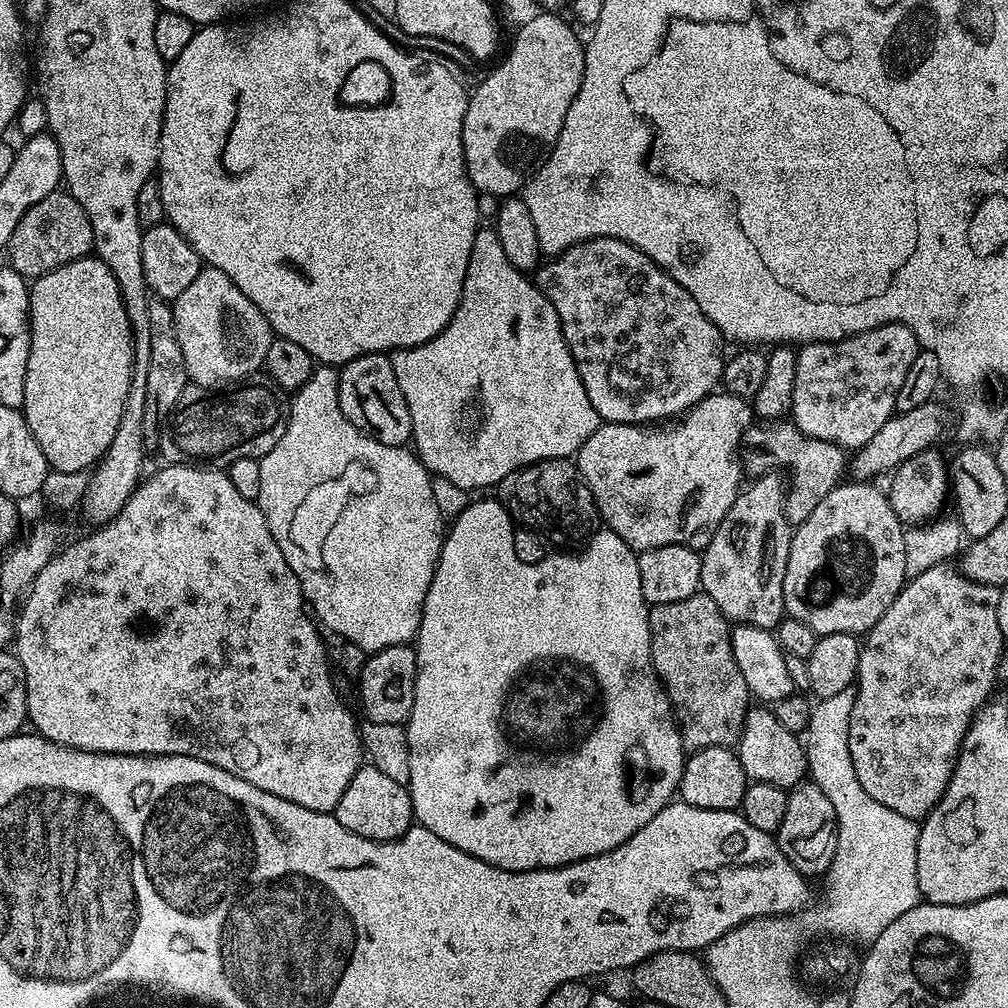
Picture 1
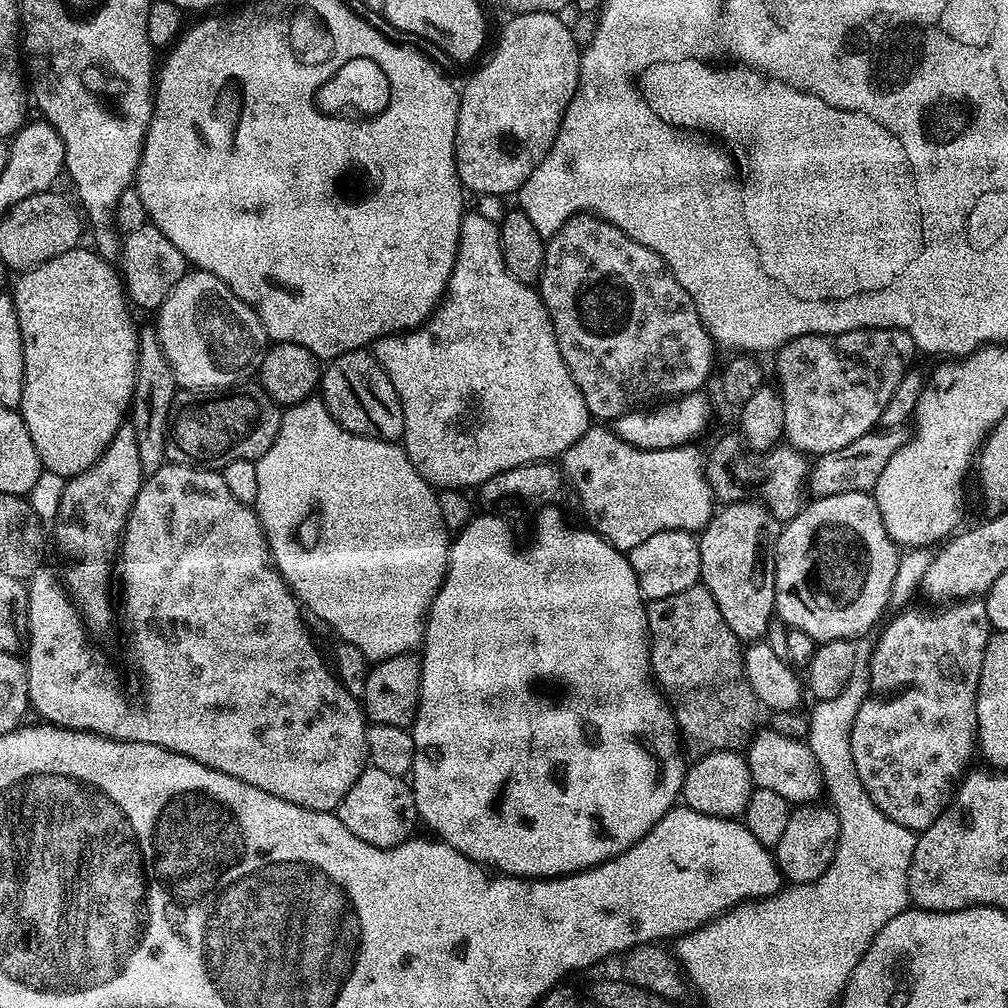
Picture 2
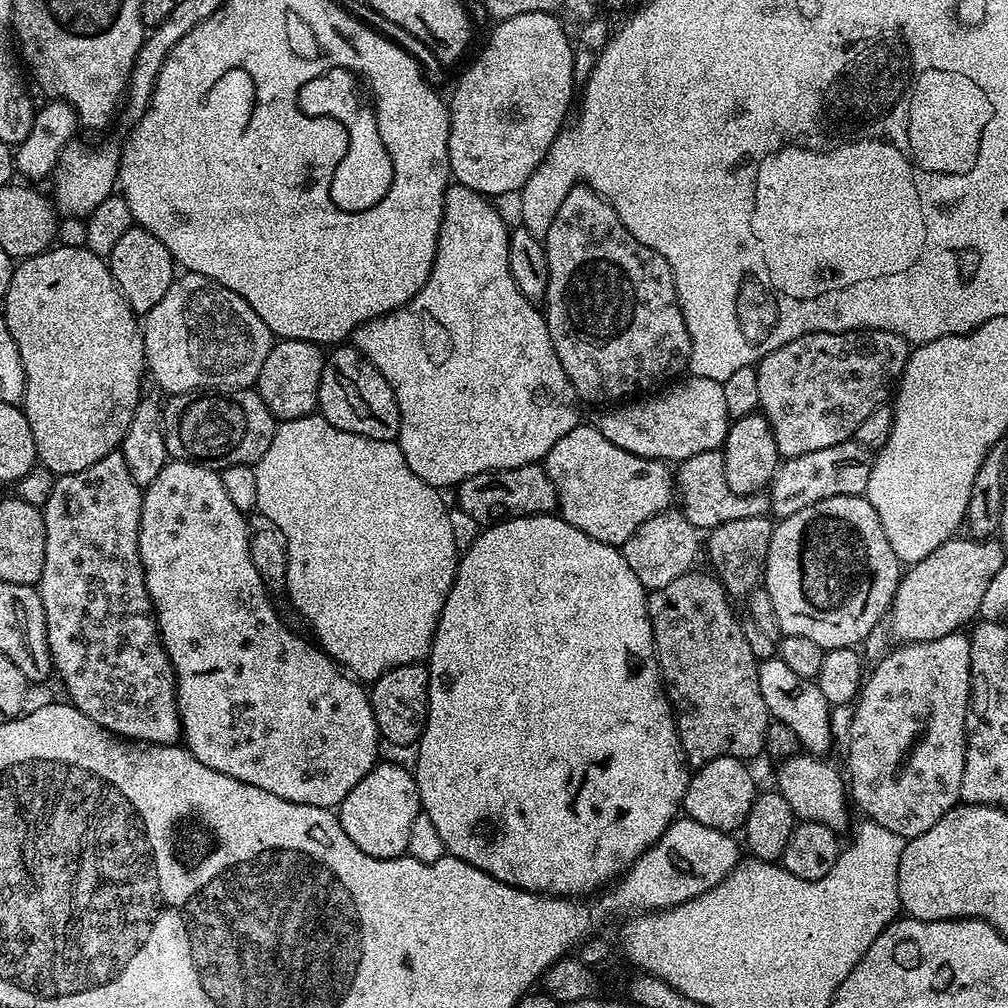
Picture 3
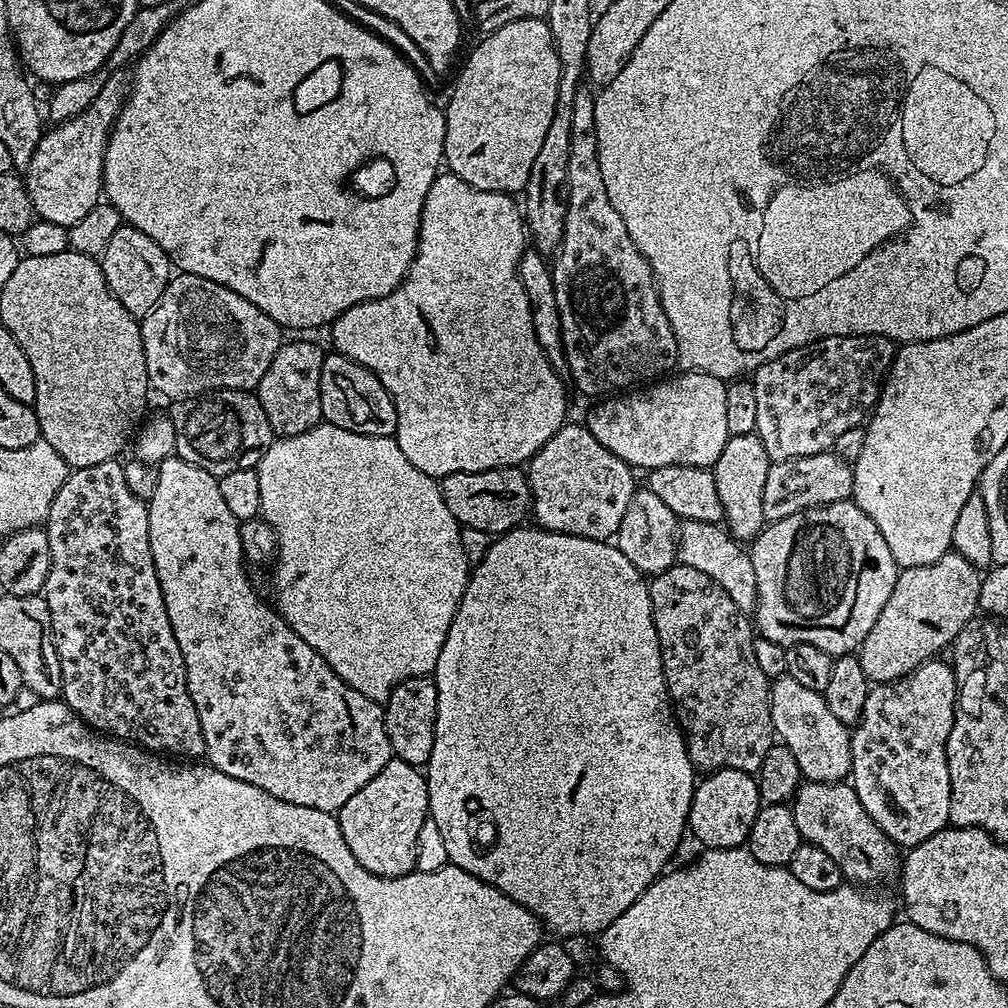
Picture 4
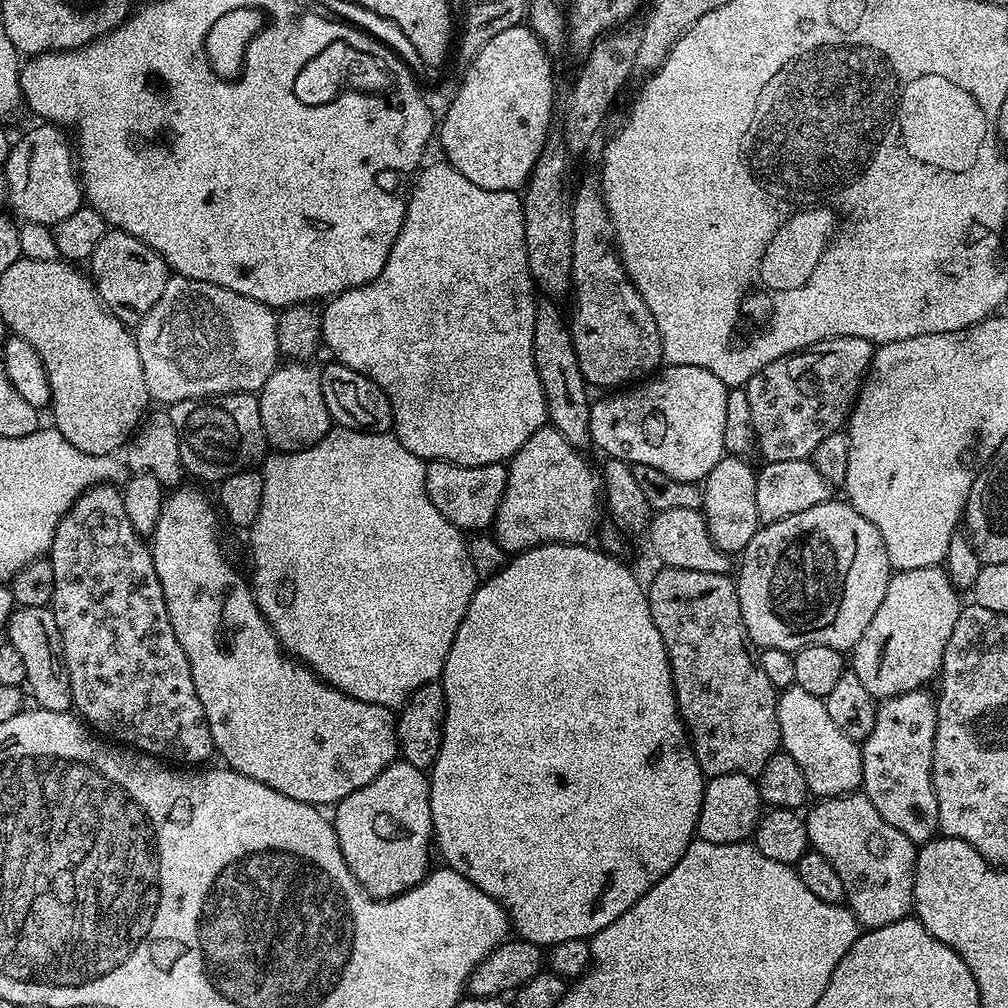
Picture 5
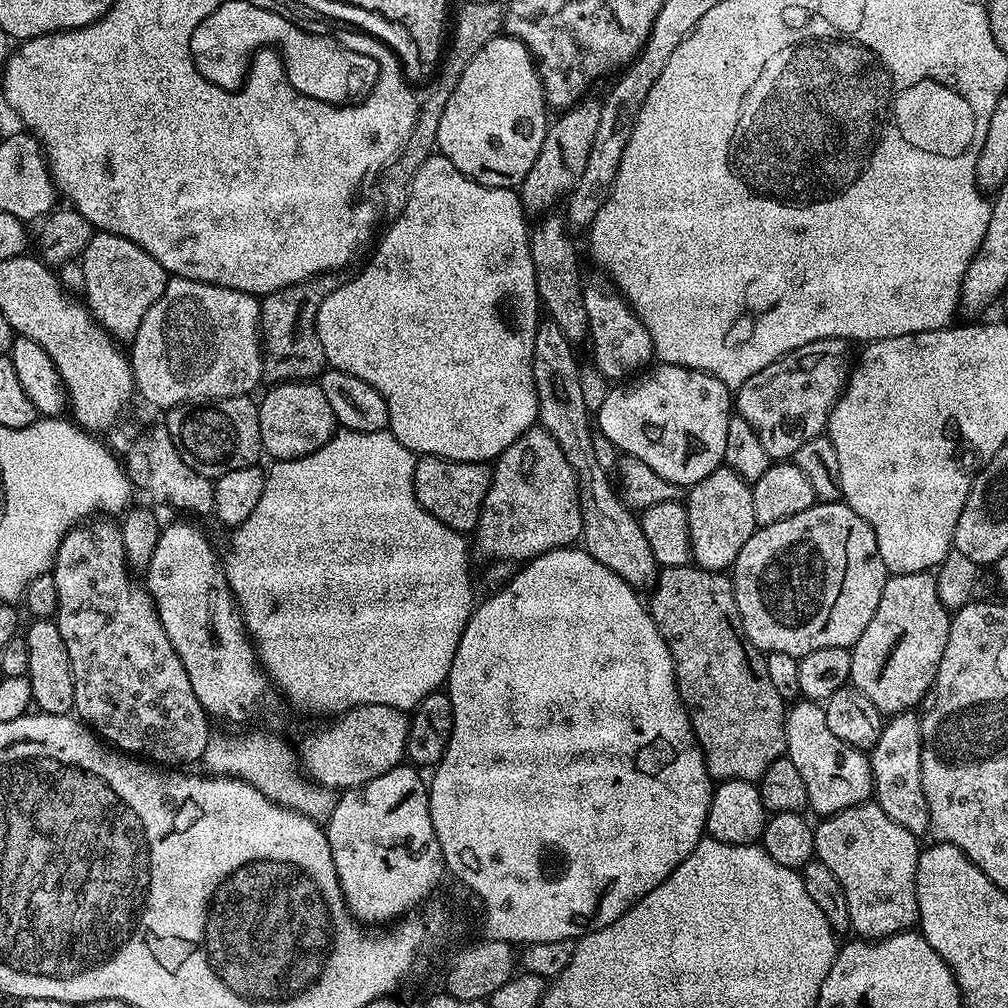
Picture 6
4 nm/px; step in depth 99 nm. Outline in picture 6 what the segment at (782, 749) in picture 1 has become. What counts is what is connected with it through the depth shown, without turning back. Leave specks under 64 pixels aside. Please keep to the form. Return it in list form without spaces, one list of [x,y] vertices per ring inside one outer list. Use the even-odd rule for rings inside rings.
[[[865,802],[858,806],[852,806],[841,812],[836,812],[832,816],[823,817],[814,828],[814,850],[816,851],[815,859],[821,860],[825,866],[834,873],[834,878],[838,878],[838,882],[842,886],[842,891],[846,894],[846,906],[850,906],[850,922],[852,923],[851,931],[857,937],[873,942],[883,940],[885,936],[893,936],[899,932],[909,931],[917,923],[920,911],[918,910],[918,902],[916,901],[916,867],[918,866],[918,858],[920,857],[922,848],[918,843],[918,838],[910,830],[906,830],[906,826],[898,826],[898,822],[894,822],[894,818],[890,818],[890,814],[886,814],[886,810],[882,810],[875,802]]]

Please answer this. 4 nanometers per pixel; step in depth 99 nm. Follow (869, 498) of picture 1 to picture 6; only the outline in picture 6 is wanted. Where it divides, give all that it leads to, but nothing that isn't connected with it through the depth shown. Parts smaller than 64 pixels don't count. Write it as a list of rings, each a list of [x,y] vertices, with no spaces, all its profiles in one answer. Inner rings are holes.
[[[817,502],[810,510],[802,510],[802,514],[794,514],[794,518],[782,518],[782,522],[774,522],[765,528],[757,527],[750,538],[746,538],[746,546],[738,550],[738,558],[730,569],[732,577],[732,593],[738,602],[738,614],[742,618],[742,626],[750,638],[752,645],[761,652],[777,652],[790,654],[797,658],[810,654],[810,650],[822,650],[822,646],[838,646],[851,649],[856,640],[870,626],[870,618],[874,618],[874,610],[878,610],[878,601],[882,599],[882,590],[890,575],[887,566],[882,562],[882,554],[878,554],[878,542],[874,538],[874,530],[854,510],[843,502]]]

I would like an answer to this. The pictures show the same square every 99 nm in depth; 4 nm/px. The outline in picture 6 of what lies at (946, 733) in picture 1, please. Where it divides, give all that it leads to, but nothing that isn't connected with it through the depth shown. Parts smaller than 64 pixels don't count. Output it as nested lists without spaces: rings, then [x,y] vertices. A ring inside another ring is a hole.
[[[909,710],[891,717],[880,729],[878,742],[870,750],[874,802],[898,826],[906,826],[917,838],[928,832],[928,807],[922,794],[920,774],[920,716]]]

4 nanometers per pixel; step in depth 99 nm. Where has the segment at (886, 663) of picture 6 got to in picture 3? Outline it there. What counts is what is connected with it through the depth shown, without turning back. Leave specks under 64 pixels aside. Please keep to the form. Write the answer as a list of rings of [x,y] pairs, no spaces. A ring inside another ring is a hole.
[[[996,538],[960,539],[947,540],[934,554],[926,554],[922,562],[911,565],[901,575],[886,620],[893,641],[913,644],[946,638],[946,634],[959,632],[965,627],[963,624],[971,625],[977,619],[982,594],[986,594],[994,574],[1002,570],[1006,550]]]

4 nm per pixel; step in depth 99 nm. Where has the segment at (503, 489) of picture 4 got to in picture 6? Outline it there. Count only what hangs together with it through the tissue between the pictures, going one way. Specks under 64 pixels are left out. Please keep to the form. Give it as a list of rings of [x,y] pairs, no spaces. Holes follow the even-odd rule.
[[[420,456],[416,461],[414,482],[416,501],[438,522],[450,526],[454,531],[468,534],[473,531],[480,517],[486,494],[492,485],[492,469],[487,463],[448,460],[444,456]]]

